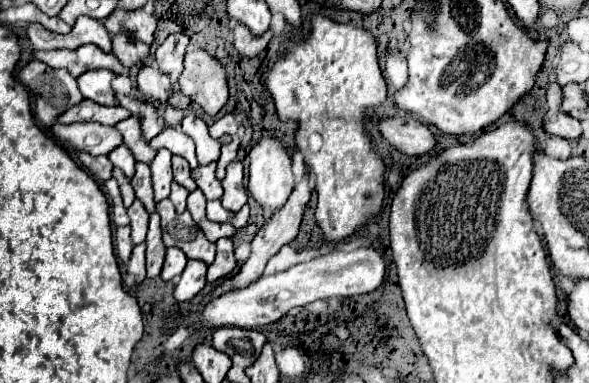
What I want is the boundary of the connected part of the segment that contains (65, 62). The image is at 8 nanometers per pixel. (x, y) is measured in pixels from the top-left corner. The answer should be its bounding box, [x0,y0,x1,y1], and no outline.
[35,45,129,77]

